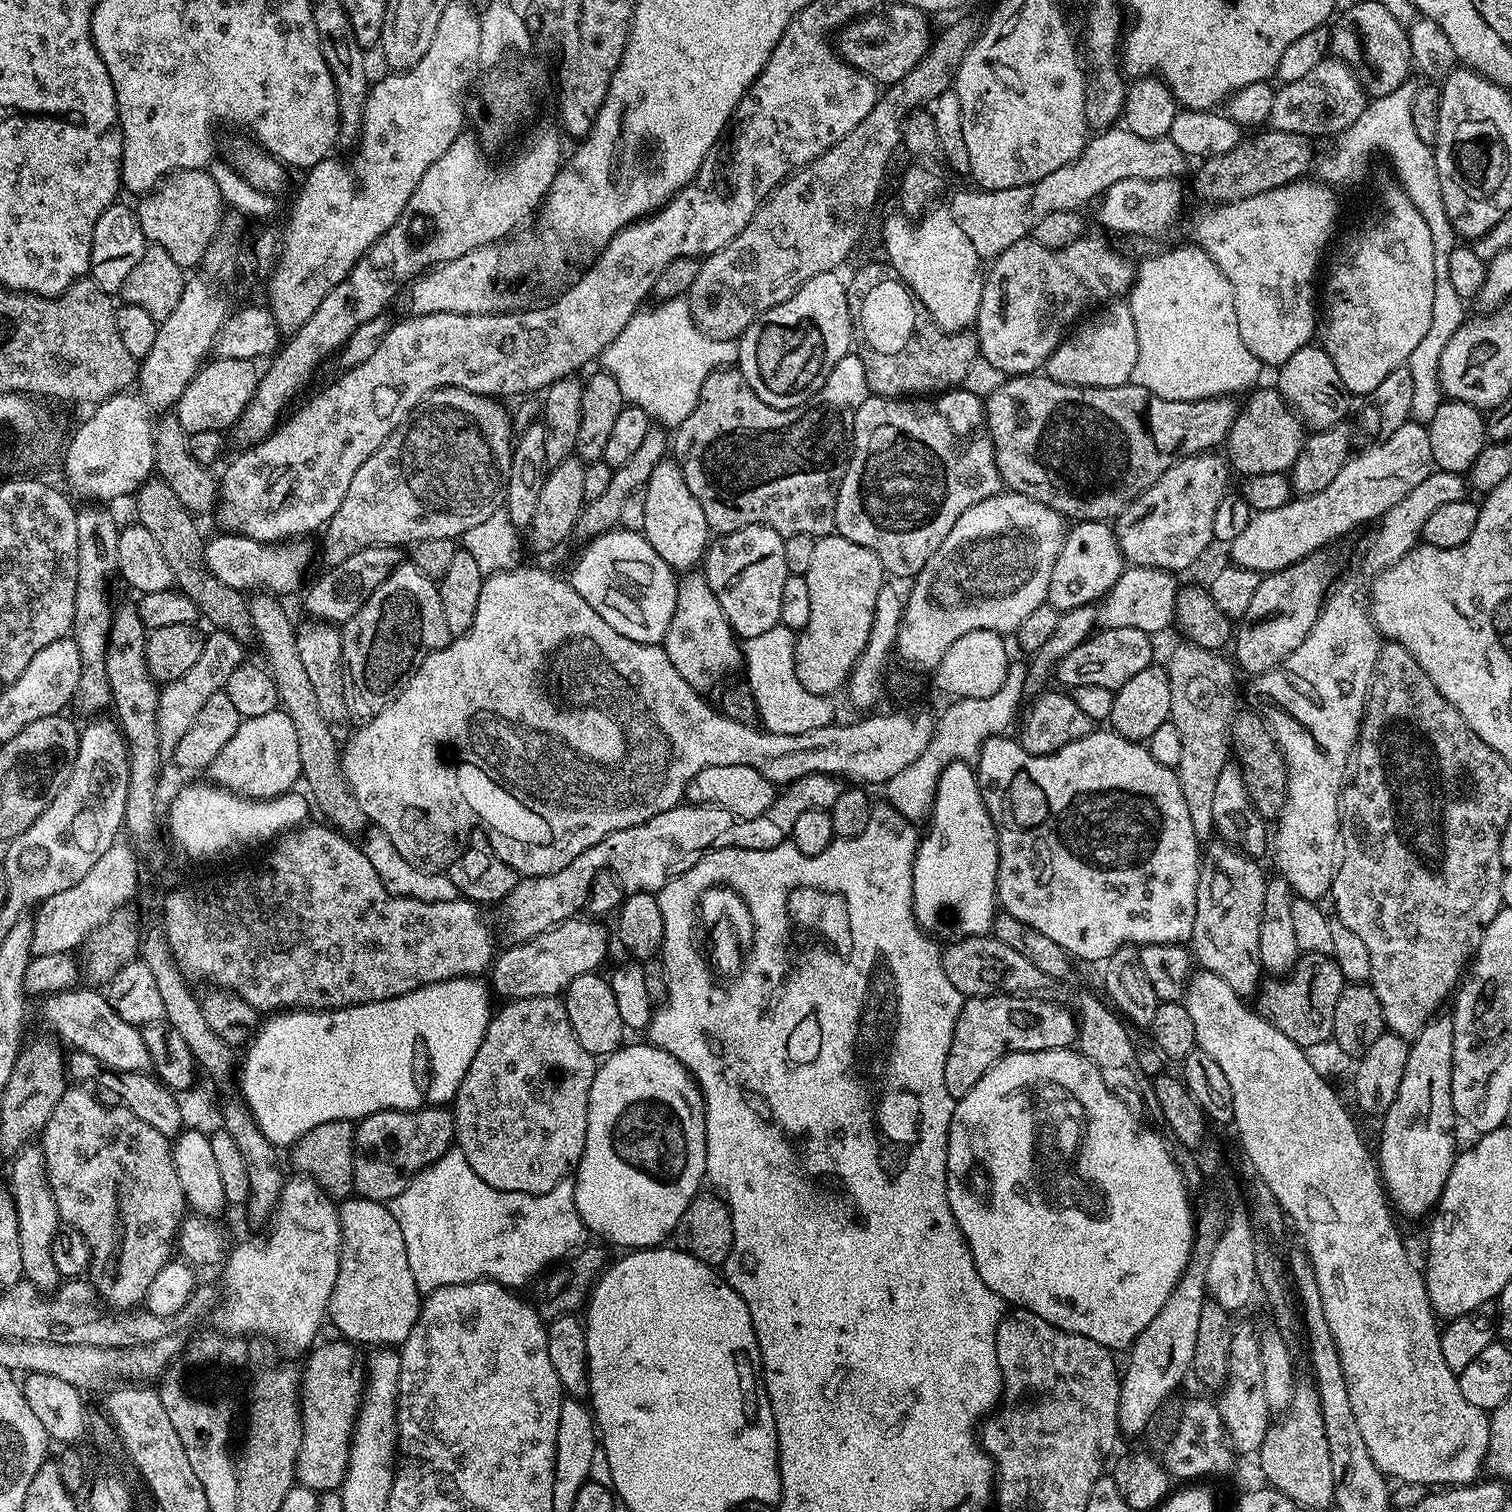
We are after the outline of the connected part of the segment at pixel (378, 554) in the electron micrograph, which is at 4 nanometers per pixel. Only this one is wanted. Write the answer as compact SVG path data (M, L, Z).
M379 544L378 546L366 546L366 550L358 550L346 558L346 562L325 567L324 573L313 582L307 585L308 593L304 596L304 608L309 612L311 619L316 622L327 622L342 626L382 586L392 571L402 562L401 549L394 544Z

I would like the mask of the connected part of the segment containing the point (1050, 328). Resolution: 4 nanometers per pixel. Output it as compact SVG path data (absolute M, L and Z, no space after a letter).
M1091 234L1079 236L1065 248L1047 248L1030 238L1019 240L1014 242L1014 246L1010 246L1010 250L991 261L989 268L992 269L987 269L986 272L974 335L982 360L1000 372L1008 372L1004 374L1032 374L1043 369L1050 354L1060 345L1069 329L1089 309L1101 302L1112 302L1123 297L1131 289L1136 278L1134 264L1122 253L1115 252L1102 237Z

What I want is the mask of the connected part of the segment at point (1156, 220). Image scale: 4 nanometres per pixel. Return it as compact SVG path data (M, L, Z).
M1122 178L1122 182L1114 182L1114 186L1106 189L1098 200L1101 226L1112 232L1121 232L1124 236L1156 236L1166 231L1184 208L1184 192L1180 183L1179 179L1146 178Z

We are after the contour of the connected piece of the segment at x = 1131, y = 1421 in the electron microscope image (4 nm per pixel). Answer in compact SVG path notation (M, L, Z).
M1218 1232L1193 1233L1191 1254L1183 1277L1172 1288L1166 1305L1131 1345L1132 1361L1128 1364L1128 1373L1123 1373L1118 1402L1118 1426L1125 1437L1146 1431L1164 1400L1191 1371L1200 1312L1206 1301L1206 1275L1219 1238Z

